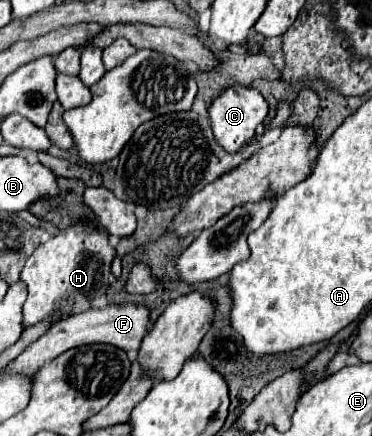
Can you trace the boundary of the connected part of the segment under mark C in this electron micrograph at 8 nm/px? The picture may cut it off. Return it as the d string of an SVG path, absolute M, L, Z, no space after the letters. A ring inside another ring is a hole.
M233 84L225 88L217 98L213 98L209 106L209 120L211 120L211 130L217 138L217 142L227 150L227 152L237 152L249 138L253 138L255 128L265 122L269 114L269 106L265 98L255 90L255 88L245 88L241 84Z

